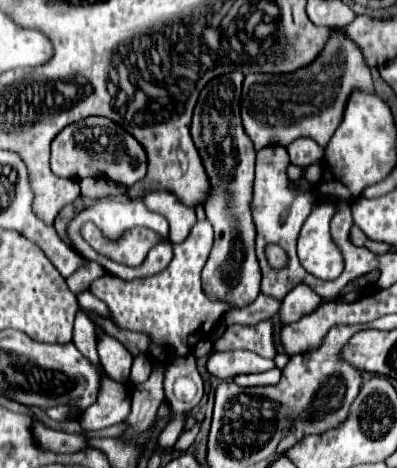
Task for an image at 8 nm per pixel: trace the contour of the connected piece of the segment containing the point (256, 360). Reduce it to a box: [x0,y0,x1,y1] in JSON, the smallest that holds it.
[207,351,275,379]

